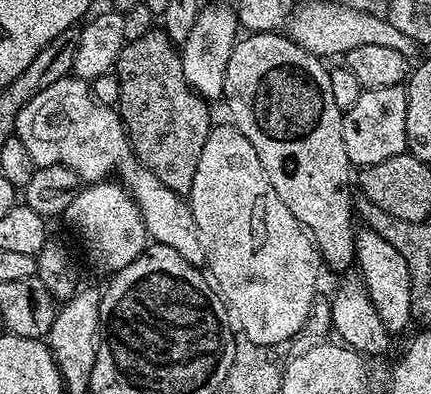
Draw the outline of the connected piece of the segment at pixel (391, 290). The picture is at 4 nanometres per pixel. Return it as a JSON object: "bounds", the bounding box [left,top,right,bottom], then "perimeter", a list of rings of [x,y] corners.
{"bounds":[355,227,414,335],"perimeter":[[[361,227],[355,235],[355,257],[367,297],[380,316],[381,323],[388,333],[396,335],[406,331],[414,305],[412,303],[412,279],[408,261],[391,243],[377,235],[372,229]]]}

